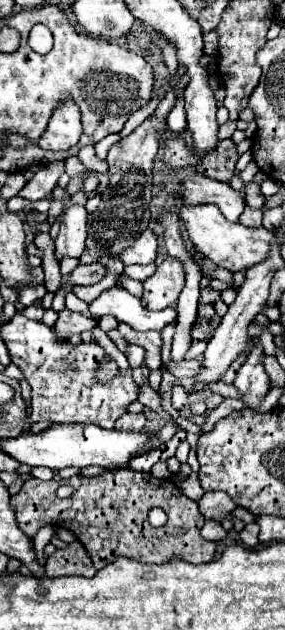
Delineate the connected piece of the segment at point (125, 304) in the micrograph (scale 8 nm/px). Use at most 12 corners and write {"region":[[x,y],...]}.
{"region":[[123,287],[89,303],[95,317],[113,315],[135,331],[161,331],[173,307],[149,311]]}

